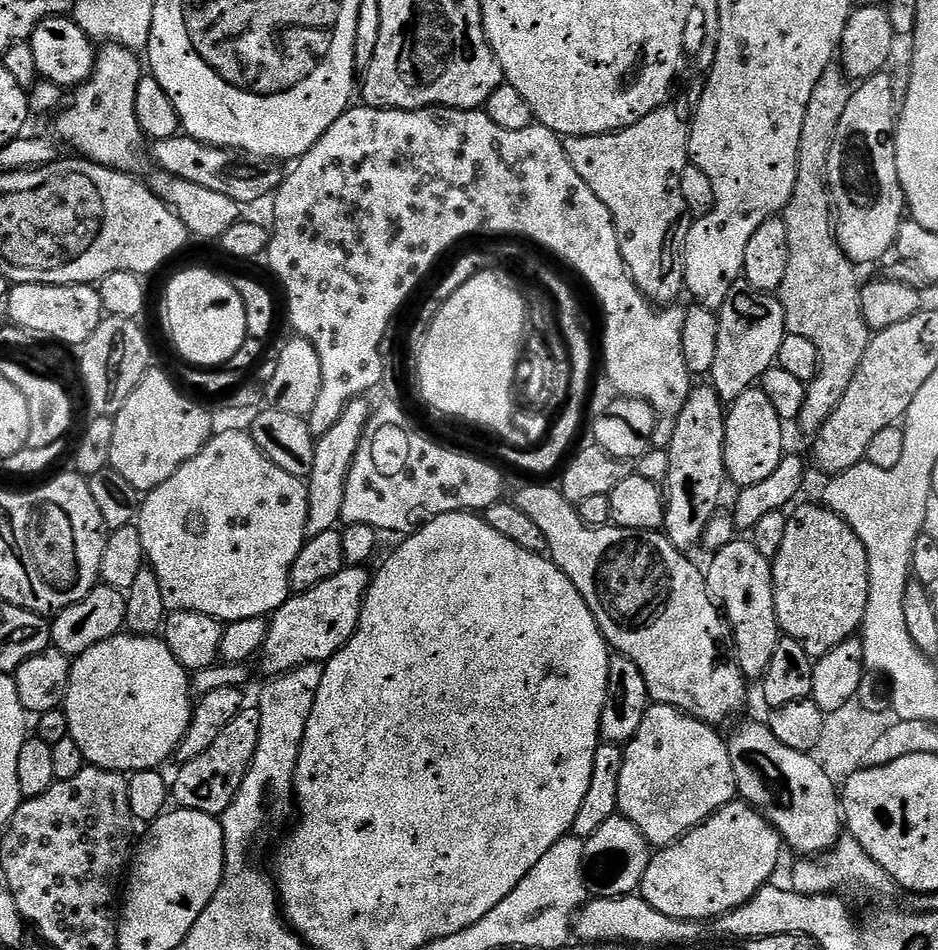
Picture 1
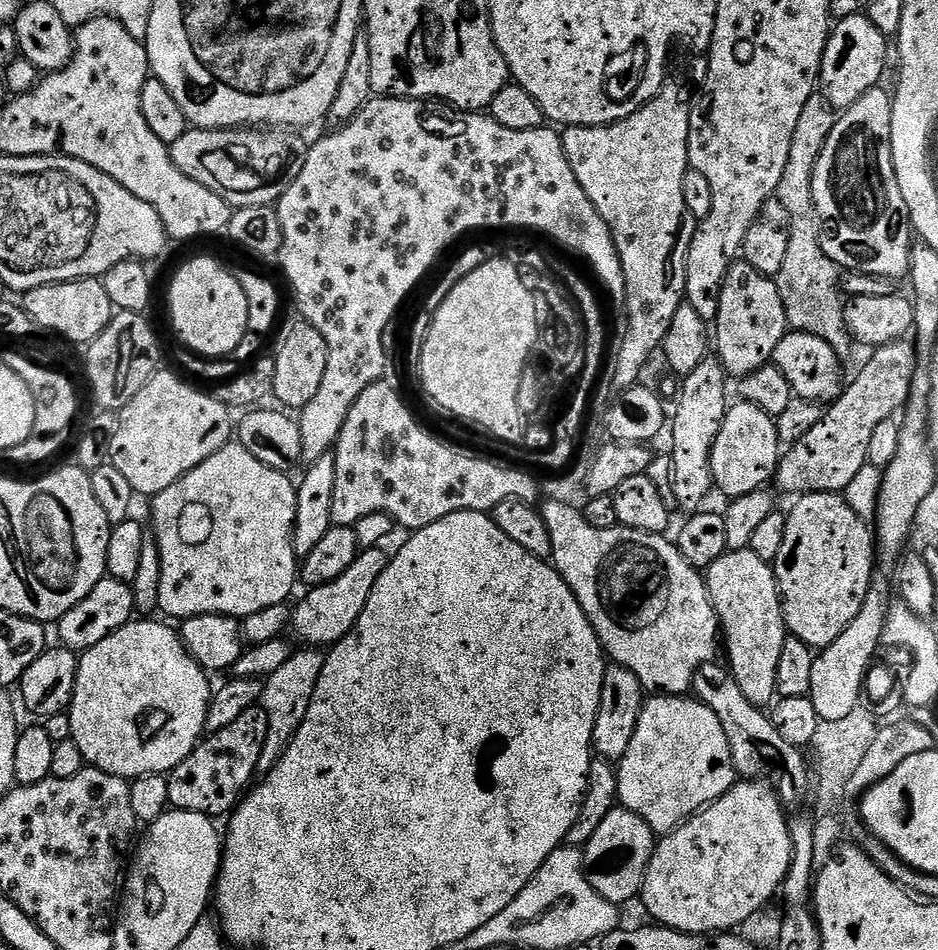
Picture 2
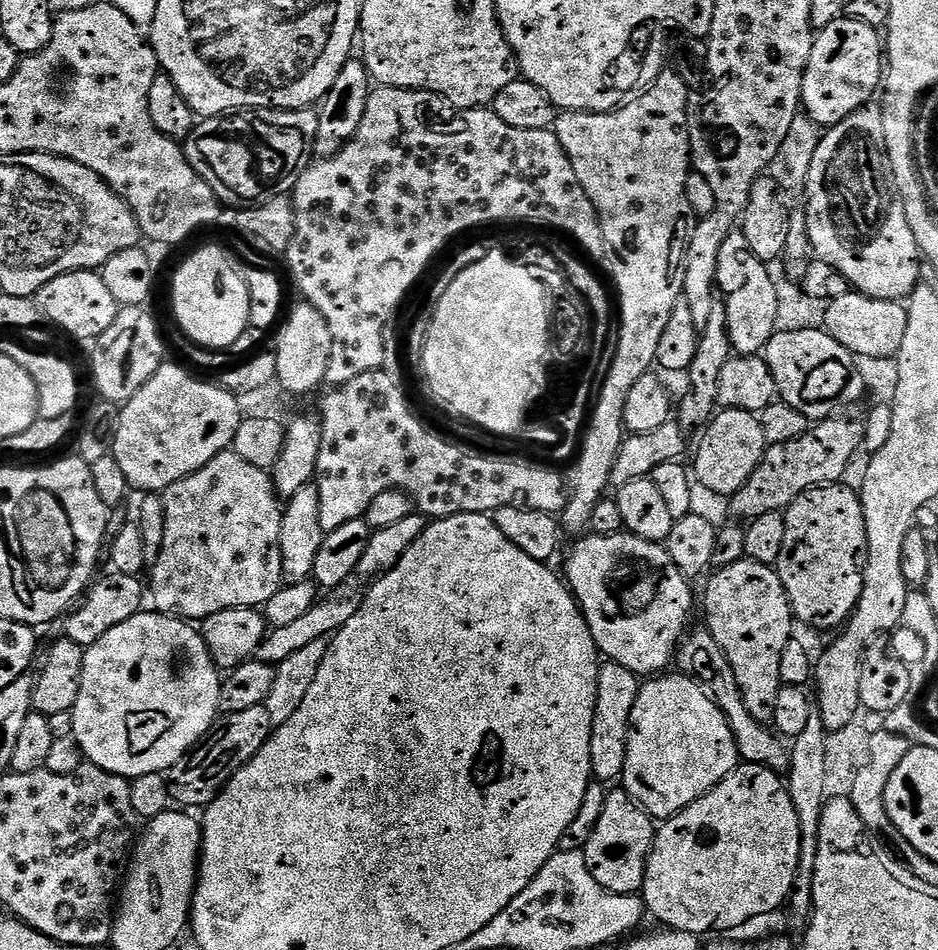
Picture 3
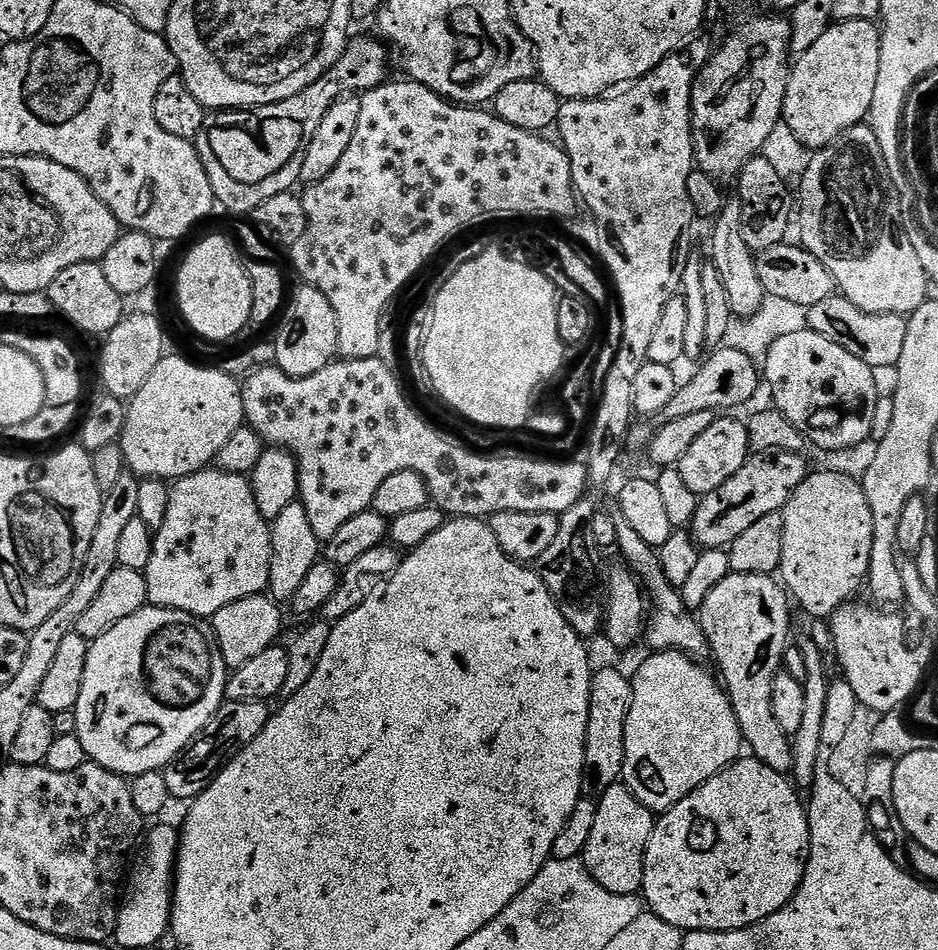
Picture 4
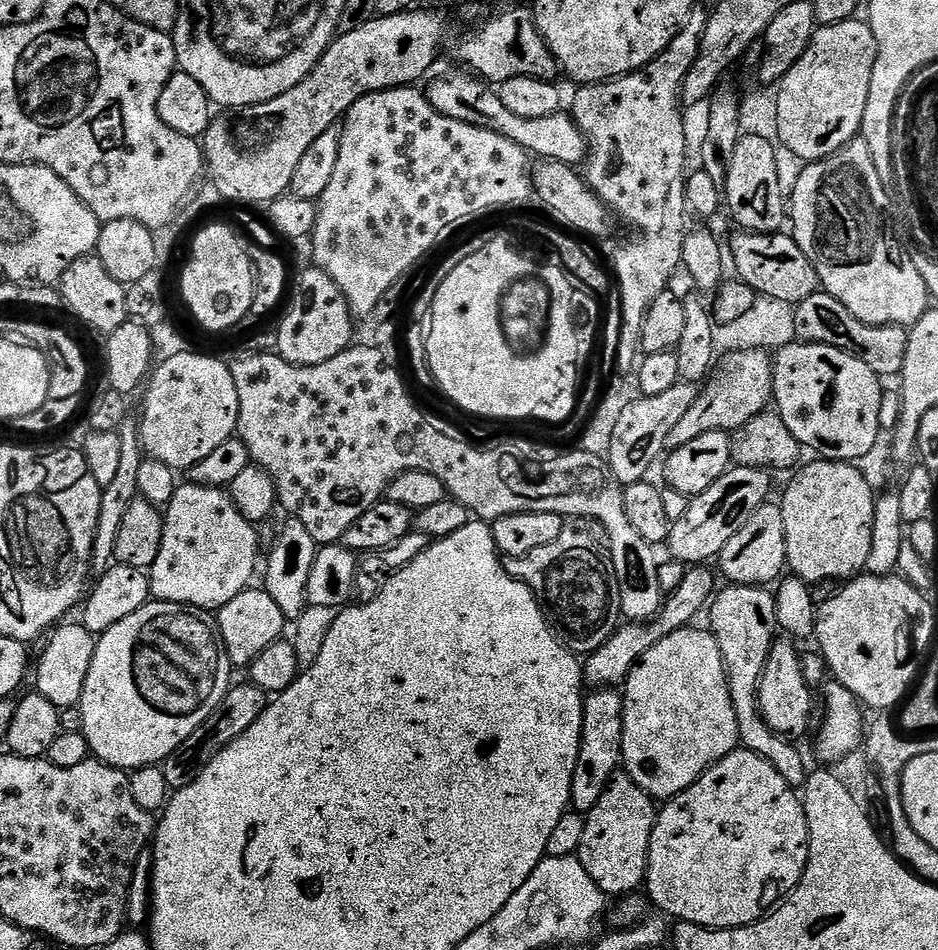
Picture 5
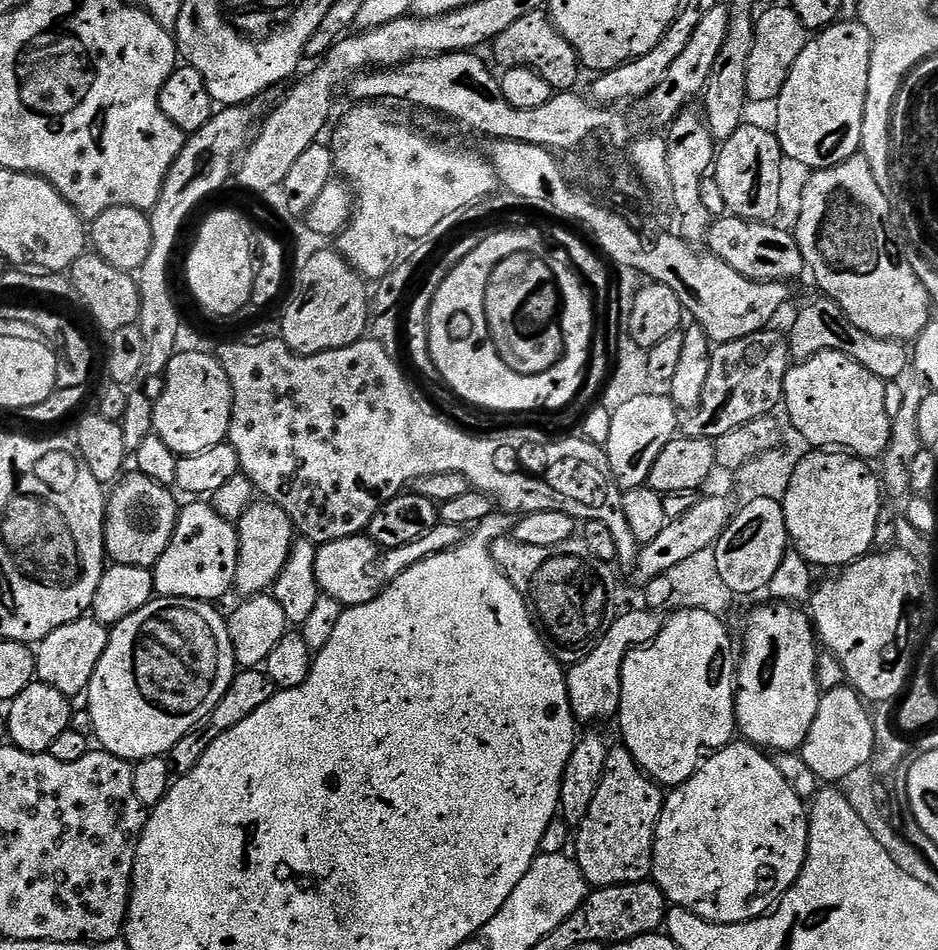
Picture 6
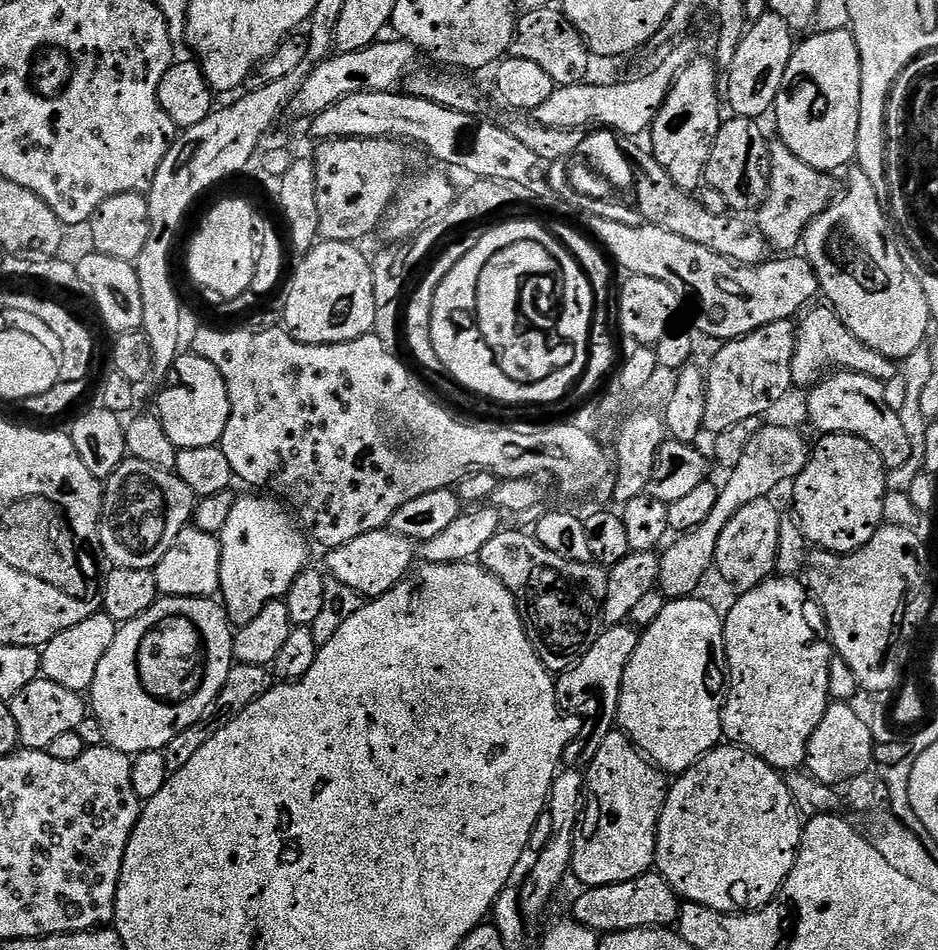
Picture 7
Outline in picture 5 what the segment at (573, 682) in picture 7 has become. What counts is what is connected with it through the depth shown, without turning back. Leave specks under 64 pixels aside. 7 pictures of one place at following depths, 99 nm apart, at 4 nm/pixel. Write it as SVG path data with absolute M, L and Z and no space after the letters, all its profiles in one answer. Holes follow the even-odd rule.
M708 566L689 567L685 571L682 582L678 585L678 590L667 593L664 603L660 605L660 613L653 620L628 622L617 627L616 631L612 633L612 637L598 651L591 653L583 661L582 667L585 681L593 689L623 685L629 674L632 673L634 665L646 654L646 650L650 650L655 644L662 642L662 638L689 627L695 621L692 619L703 608L705 611L709 607L714 593L717 591L717 573L715 571L712 573L710 569L711 567Z

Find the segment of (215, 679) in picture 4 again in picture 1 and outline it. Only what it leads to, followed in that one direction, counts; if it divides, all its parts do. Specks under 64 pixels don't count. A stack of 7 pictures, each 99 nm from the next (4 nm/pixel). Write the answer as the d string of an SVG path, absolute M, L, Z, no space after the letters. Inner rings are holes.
M121 634L110 638L106 642L98 642L98 646L90 646L90 650L86 650L81 656L75 657L72 660L72 673L70 674L70 682L64 695L62 707L68 719L68 734L74 742L78 742L78 750L82 750L85 761L91 767L104 768L107 772L118 772L121 774L151 772L164 766L160 764L166 763L171 756L175 757L177 755L180 742L192 721L194 693L192 691L188 669L180 665L178 658L174 658L174 654L170 654L170 650L165 646L163 639L156 636Z

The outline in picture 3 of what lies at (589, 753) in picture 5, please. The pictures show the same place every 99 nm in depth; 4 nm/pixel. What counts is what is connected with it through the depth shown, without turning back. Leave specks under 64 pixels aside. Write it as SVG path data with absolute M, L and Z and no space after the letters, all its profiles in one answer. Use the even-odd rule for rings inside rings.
M611 662L601 663L598 670L598 698L594 706L594 726L590 734L590 766L597 781L619 781L624 774L626 762L626 742L632 730L632 711L640 693L641 677L636 676L626 666Z

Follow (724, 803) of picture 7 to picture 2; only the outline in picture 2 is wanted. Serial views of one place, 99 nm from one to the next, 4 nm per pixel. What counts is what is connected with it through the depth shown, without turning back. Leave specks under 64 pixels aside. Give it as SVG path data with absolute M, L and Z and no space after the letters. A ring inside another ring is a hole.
M744 778L737 782L729 792L722 794L722 798L718 798L713 804L708 805L707 808L701 808L696 815L678 825L673 832L661 835L655 850L652 852L650 862L648 863L642 893L644 908L653 916L651 919L655 921L657 925L664 925L682 932L731 932L739 929L755 912L767 909L769 907L767 904L770 903L775 896L777 899L778 893L784 885L784 879L787 878L787 872L791 866L791 830L789 828L789 817L787 815L784 816L784 811L786 811L785 805L769 781L763 778Z

